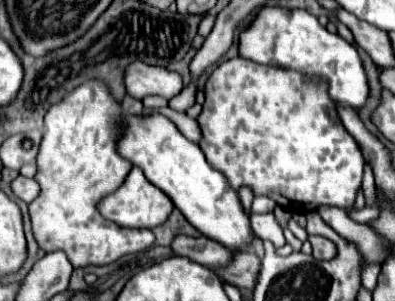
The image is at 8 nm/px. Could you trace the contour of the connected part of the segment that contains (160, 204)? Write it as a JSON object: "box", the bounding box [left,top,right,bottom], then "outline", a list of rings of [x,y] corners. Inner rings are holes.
{"box":[98,167,174,229],"outline":[[[132,167],[132,171],[128,173],[128,177],[120,189],[116,189],[114,193],[110,193],[98,201],[98,211],[104,219],[114,221],[120,227],[132,227],[132,229],[154,229],[156,225],[160,225],[168,219],[172,209],[174,209],[174,205],[172,205],[170,197],[164,195],[158,187],[154,187],[144,177],[142,169],[138,169],[138,167]]]}

